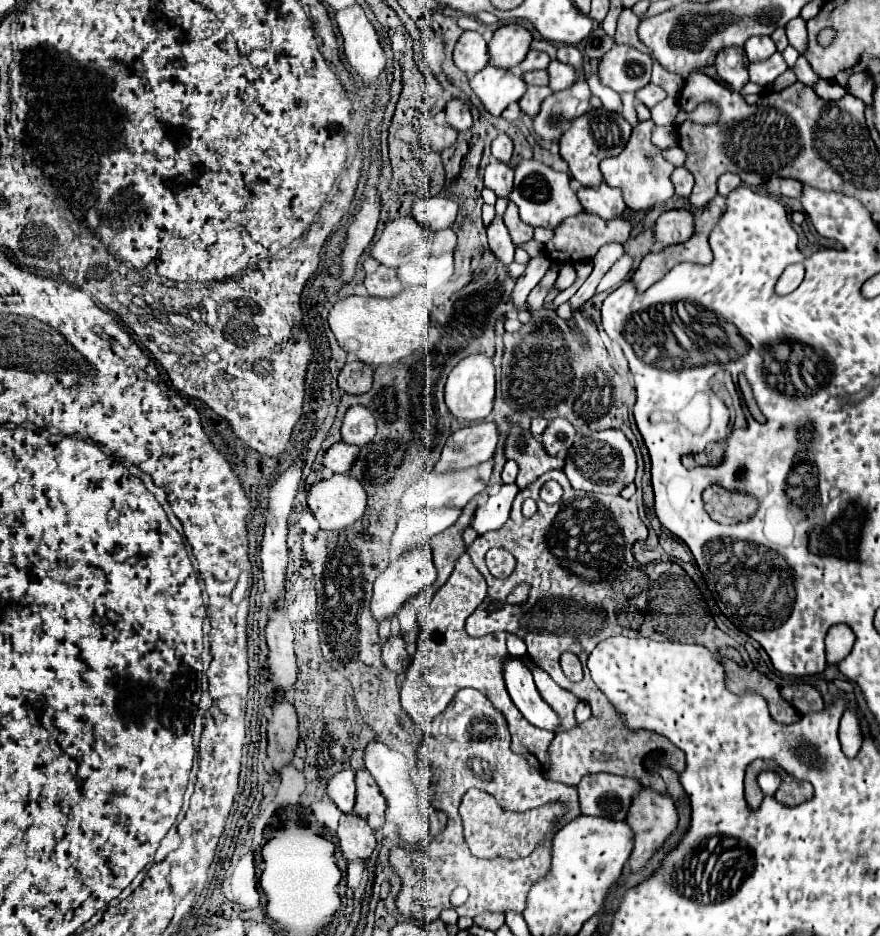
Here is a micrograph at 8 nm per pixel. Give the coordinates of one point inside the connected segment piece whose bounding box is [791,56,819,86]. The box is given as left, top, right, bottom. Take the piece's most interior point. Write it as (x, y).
(803, 72)

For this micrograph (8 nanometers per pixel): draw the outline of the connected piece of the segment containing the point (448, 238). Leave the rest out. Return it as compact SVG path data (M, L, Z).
M451 228L439 230L439 232L435 232L435 236L433 236L433 252L435 252L435 254L453 252L455 244L457 244L457 236L455 236L455 232L453 232Z

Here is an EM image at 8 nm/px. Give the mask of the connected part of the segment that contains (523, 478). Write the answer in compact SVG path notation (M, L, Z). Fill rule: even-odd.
M513 426L505 440L505 456L519 464L519 481L515 483L523 490L531 482L535 482L541 474L563 468L563 460L557 456L549 456L543 450L543 444L537 442L531 432Z

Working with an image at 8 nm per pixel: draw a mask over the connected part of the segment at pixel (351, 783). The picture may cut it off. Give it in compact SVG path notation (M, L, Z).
M343 770L343 772L335 774L327 782L327 794L341 812L349 814L355 806L355 772Z

